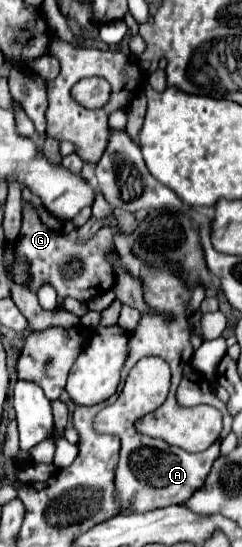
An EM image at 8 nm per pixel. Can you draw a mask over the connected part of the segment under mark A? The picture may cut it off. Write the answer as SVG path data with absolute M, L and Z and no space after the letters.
M138 430L122 434L120 438L122 450L116 474L118 500L122 510L132 512L146 512L184 502L186 498L190 498L190 494L194 494L194 490L204 484L214 458L220 454L220 440L216 440L208 450L200 454L190 454L186 450L180 450L178 446L170 446L164 440L140 434Z

